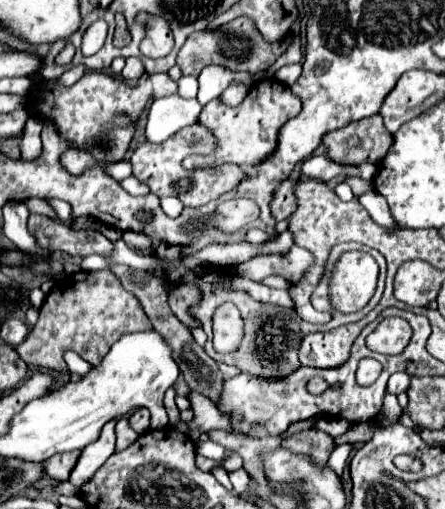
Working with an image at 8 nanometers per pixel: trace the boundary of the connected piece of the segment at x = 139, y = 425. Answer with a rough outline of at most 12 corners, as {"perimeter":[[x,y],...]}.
{"perimeter":[[138,408],[130,414],[130,426],[144,434],[148,430],[150,412]]}

